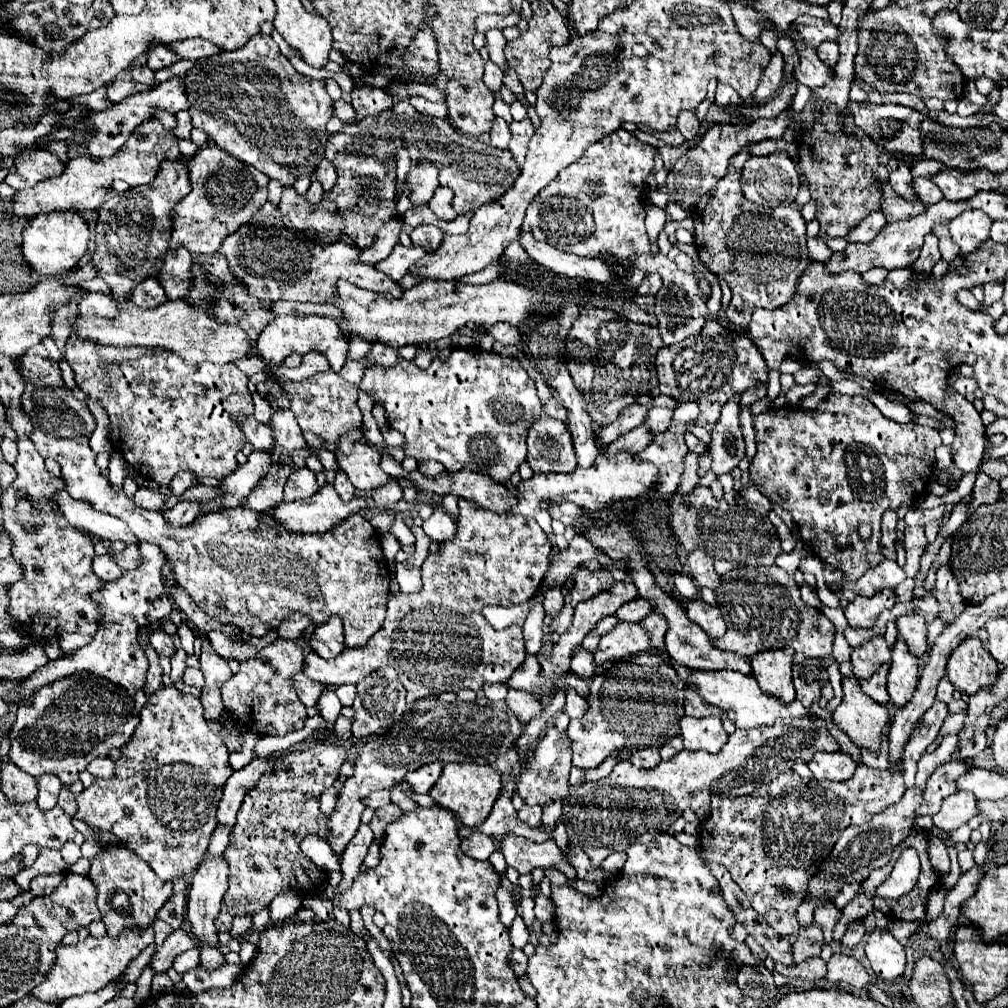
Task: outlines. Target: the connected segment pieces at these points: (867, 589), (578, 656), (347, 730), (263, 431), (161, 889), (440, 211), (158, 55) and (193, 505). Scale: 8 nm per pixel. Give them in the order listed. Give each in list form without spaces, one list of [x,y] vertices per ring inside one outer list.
[[[883,560],[877,568],[867,570],[857,582],[851,584],[851,588],[861,594],[861,596],[873,596],[875,592],[881,592],[885,588],[895,588],[905,580],[903,568],[895,560]]]
[[[575,650],[573,658],[571,658],[571,672],[577,674],[579,678],[591,678],[595,672],[595,660],[593,660],[593,652],[589,650]]]
[[[339,714],[337,722],[335,722],[335,734],[339,738],[349,738],[351,736],[351,720],[345,718],[343,714]]]
[[[233,416],[237,422],[241,422],[243,426],[243,434],[247,438],[249,444],[253,444],[255,450],[261,450],[261,452],[273,452],[275,450],[275,438],[271,434],[271,428],[267,424],[259,424],[253,416],[251,418],[239,418],[239,416]]]
[[[115,844],[103,846],[101,852],[91,860],[89,880],[97,888],[97,906],[109,936],[117,936],[123,932],[123,928],[133,924],[139,928],[151,926],[157,910],[173,894],[173,882],[161,880],[135,852]]]
[[[437,188],[431,202],[429,202],[429,208],[437,214],[439,220],[455,220],[457,218],[457,212],[451,208],[451,190],[447,188]]]
[[[153,46],[149,52],[147,52],[147,66],[151,70],[159,70],[163,66],[171,66],[175,64],[177,60],[181,60],[173,50],[165,48],[165,46]]]
[[[181,500],[179,504],[175,504],[171,510],[167,510],[163,516],[167,518],[167,522],[171,522],[171,526],[187,526],[191,524],[197,516],[205,514],[201,508],[203,502],[199,500]]]

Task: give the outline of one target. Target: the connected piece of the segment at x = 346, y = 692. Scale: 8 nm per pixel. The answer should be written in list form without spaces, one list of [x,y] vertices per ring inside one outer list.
[[[343,684],[335,692],[337,692],[343,706],[351,706],[351,702],[355,700],[355,684]]]

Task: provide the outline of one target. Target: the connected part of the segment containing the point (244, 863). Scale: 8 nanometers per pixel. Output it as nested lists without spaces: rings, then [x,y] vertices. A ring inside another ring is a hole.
[[[317,740],[317,744],[311,744],[307,750],[289,752],[283,756],[275,756],[275,770],[273,774],[263,774],[255,788],[251,788],[237,812],[237,824],[233,826],[233,832],[229,836],[229,846],[223,854],[225,862],[229,864],[229,890],[223,900],[223,910],[219,912],[215,926],[219,932],[229,932],[231,922],[239,914],[257,914],[261,912],[277,894],[285,894],[295,890],[297,894],[307,894],[309,898],[319,896],[327,886],[327,874],[319,870],[307,858],[299,844],[307,834],[319,834],[321,838],[327,838],[329,830],[329,816],[325,816],[319,810],[319,798],[325,788],[331,788],[333,782],[339,778],[339,768],[347,760],[347,752],[341,742],[325,742]]]

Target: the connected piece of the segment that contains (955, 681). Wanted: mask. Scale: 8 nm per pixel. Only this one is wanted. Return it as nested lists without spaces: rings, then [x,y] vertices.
[[[967,638],[951,654],[947,664],[947,678],[959,692],[971,696],[979,688],[991,686],[995,680],[995,670],[999,670],[999,666],[981,646],[981,640]]]

